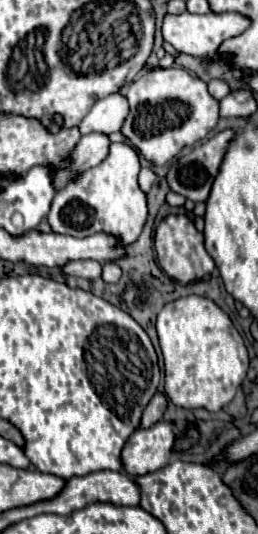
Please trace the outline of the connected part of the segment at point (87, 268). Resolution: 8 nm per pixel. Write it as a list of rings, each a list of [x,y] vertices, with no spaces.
[[[74,261],[74,263],[66,263],[62,271],[66,275],[74,275],[74,277],[94,281],[102,275],[102,263],[98,263],[98,261]]]

